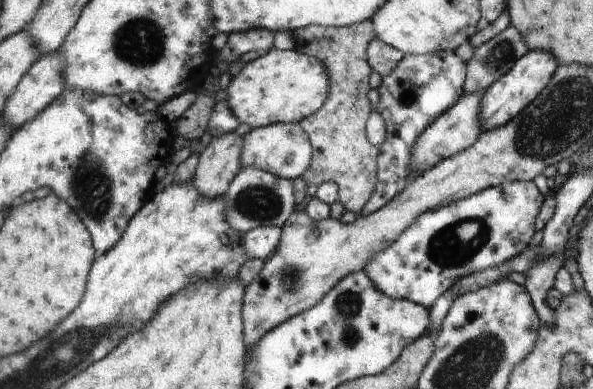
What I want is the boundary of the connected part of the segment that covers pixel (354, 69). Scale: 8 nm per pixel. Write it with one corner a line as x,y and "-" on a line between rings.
371,20
349,27
310,25
291,32
297,44
295,50
318,58
329,71
332,89
320,110
299,122
313,145
313,158
302,178
308,185
332,181
338,185
339,198
346,210
360,216
364,204
377,186
377,158
380,148
372,146
365,129
374,110
368,100
368,79
371,66
366,62
369,42
376,36

